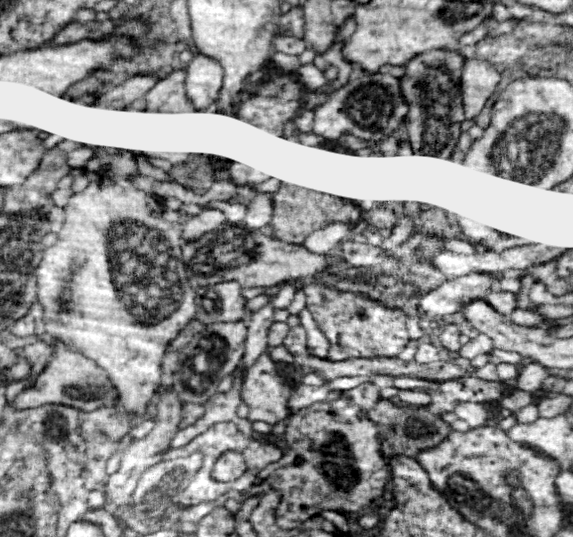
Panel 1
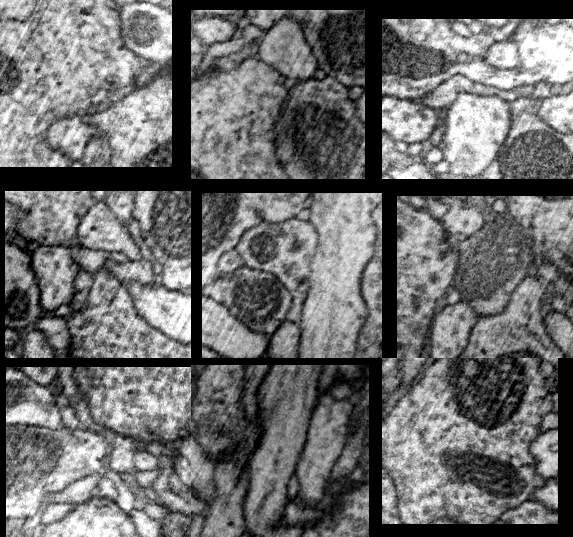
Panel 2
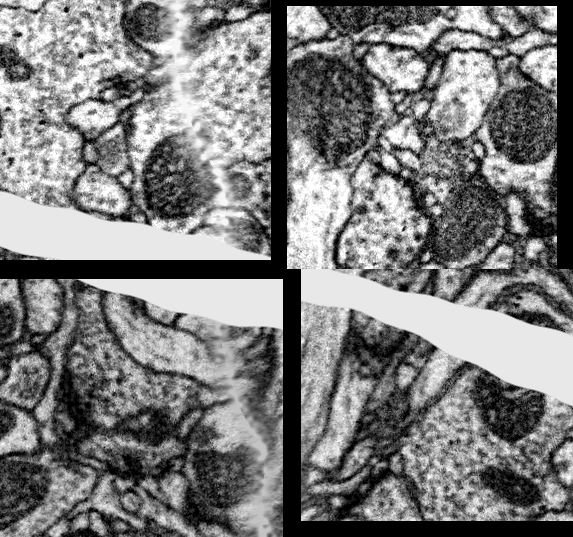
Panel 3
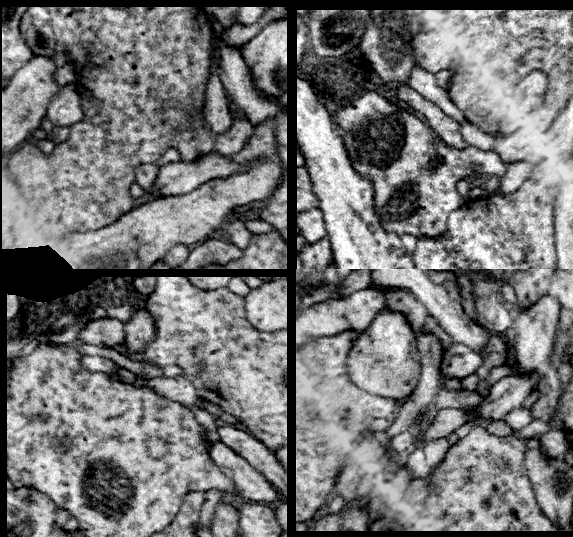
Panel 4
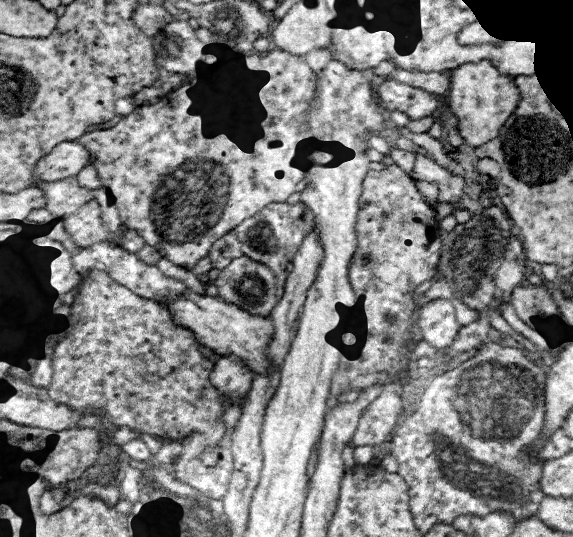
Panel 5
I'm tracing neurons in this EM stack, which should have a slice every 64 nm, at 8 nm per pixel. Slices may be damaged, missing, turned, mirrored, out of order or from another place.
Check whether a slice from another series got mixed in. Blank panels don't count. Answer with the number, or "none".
1

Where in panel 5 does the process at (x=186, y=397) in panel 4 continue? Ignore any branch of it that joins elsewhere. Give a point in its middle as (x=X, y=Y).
(x=125, y=106)

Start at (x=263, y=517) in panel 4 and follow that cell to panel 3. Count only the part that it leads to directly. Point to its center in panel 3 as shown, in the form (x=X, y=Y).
(x=43, y=294)

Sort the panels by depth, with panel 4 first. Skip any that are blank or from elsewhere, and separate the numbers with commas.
4, 5, 2, 3

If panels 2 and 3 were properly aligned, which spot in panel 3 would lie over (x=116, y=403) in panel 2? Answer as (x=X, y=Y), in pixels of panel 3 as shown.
(x=101, y=438)

